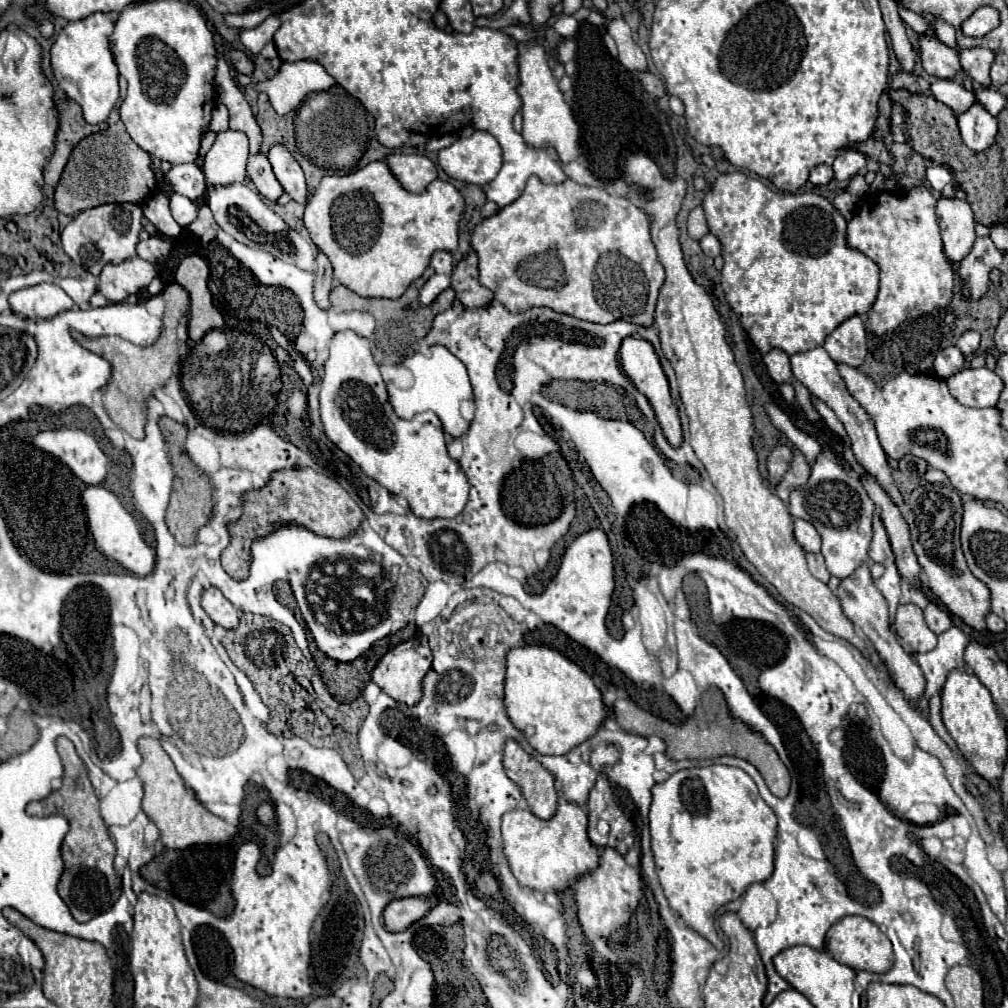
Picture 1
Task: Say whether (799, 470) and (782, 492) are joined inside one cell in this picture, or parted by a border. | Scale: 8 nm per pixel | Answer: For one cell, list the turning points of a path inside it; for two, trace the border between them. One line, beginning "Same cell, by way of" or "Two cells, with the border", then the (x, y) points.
Same cell, by way of (796, 481)

